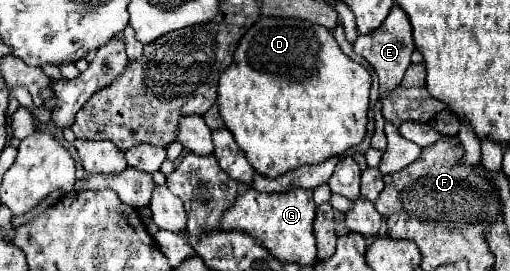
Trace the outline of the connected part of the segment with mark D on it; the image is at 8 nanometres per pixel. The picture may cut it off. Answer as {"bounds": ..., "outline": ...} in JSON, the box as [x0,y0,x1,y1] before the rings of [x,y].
{"bounds":[218,16,368,178],"outline":[[[262,16],[240,38],[232,64],[220,76],[218,108],[252,168],[268,178],[276,178],[304,164],[320,164],[330,156],[344,156],[360,144],[368,122],[368,92],[368,70],[340,52],[328,28],[298,18]]]}

